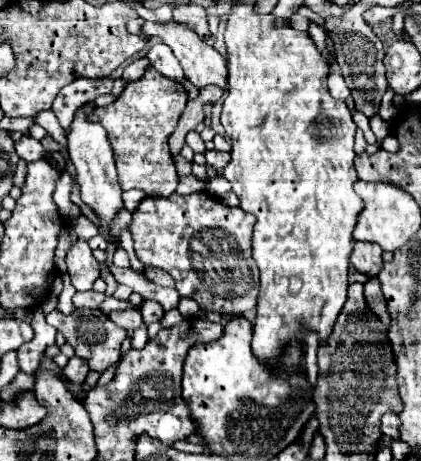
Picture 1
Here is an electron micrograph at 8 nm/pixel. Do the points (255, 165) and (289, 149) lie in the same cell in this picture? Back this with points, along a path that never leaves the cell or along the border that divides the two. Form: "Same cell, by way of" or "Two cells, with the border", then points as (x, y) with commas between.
Same cell, by way of (271, 167)

